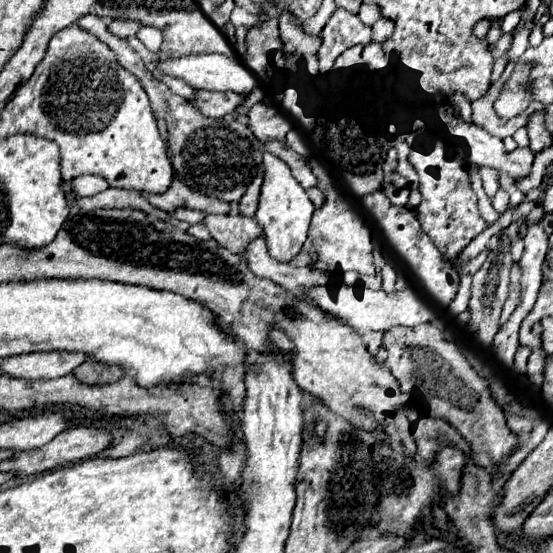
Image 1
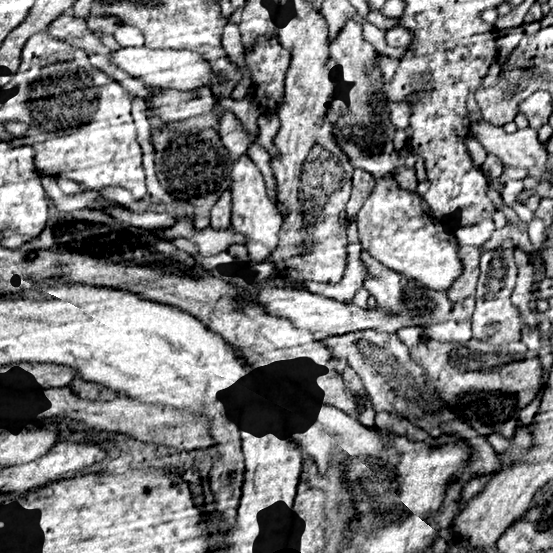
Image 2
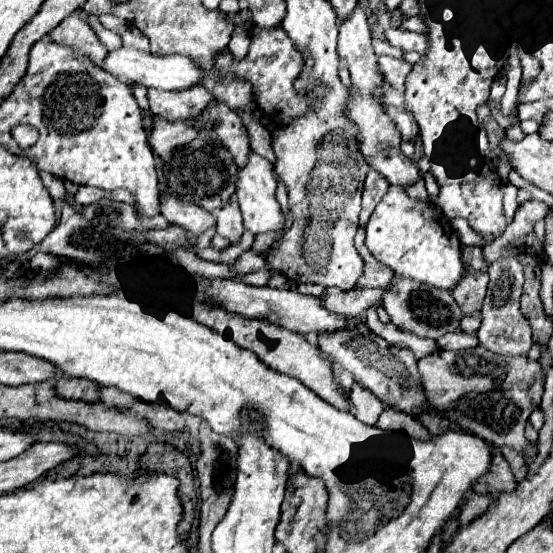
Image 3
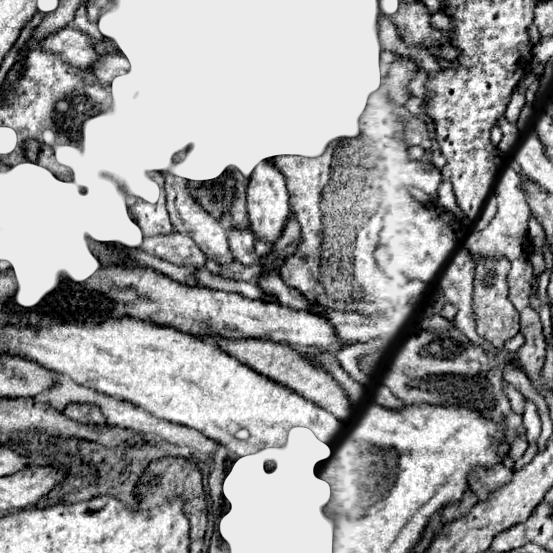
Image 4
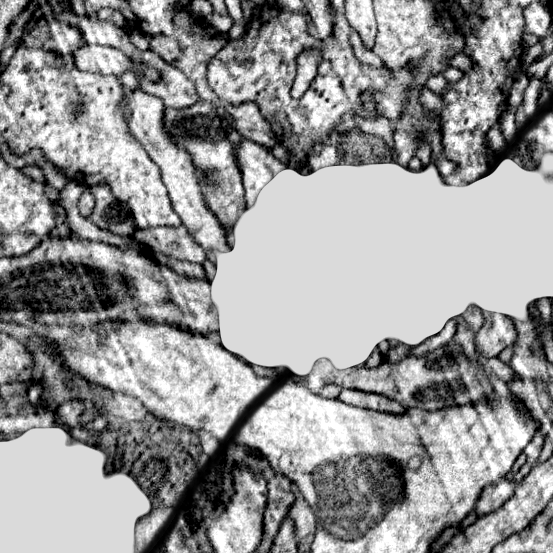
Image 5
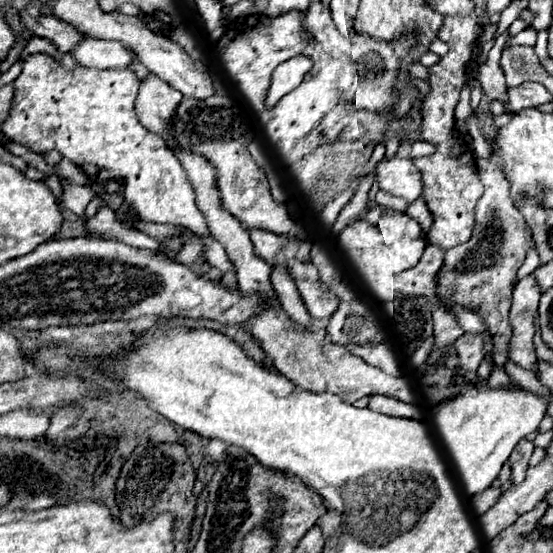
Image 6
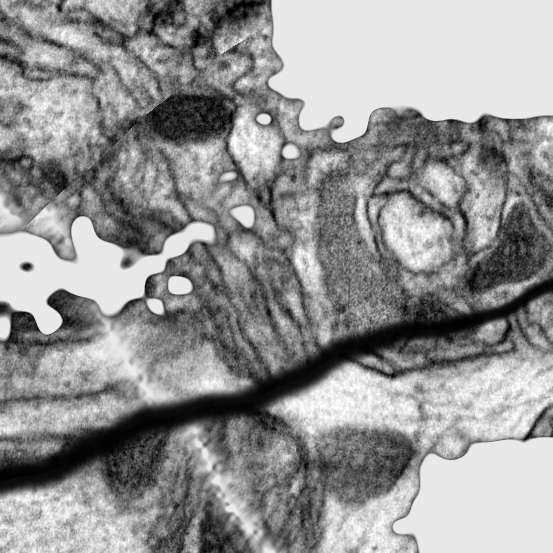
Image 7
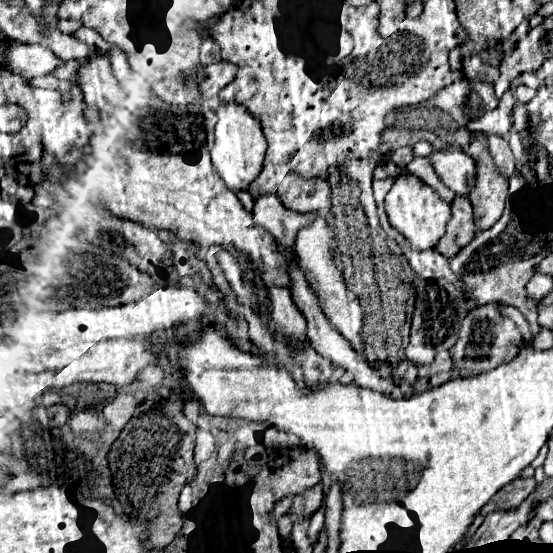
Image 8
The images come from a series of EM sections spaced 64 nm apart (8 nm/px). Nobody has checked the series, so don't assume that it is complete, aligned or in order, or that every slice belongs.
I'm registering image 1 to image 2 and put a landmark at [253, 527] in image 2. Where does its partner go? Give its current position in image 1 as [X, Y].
[253, 514]

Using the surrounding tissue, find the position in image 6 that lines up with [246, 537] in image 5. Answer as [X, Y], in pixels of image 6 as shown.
[268, 552]

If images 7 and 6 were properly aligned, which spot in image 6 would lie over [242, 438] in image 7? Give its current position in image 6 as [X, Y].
[260, 492]

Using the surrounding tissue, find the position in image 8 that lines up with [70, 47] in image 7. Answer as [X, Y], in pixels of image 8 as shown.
[69, 56]

